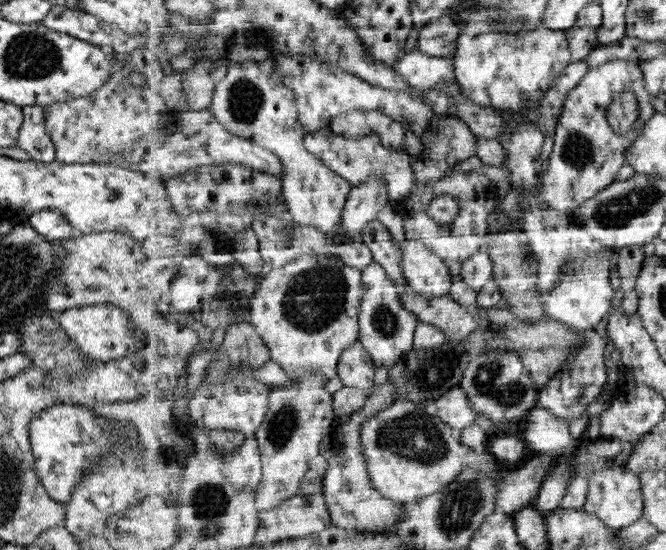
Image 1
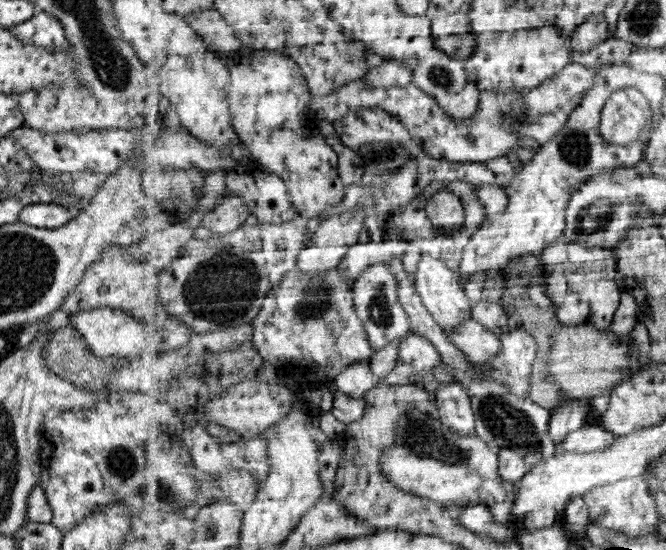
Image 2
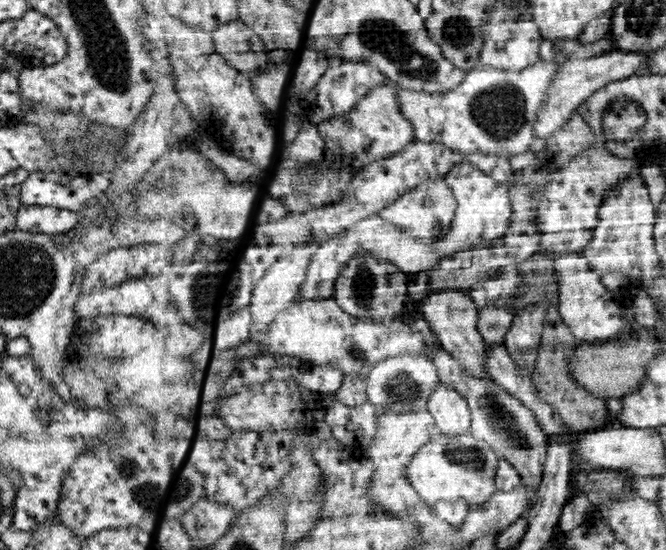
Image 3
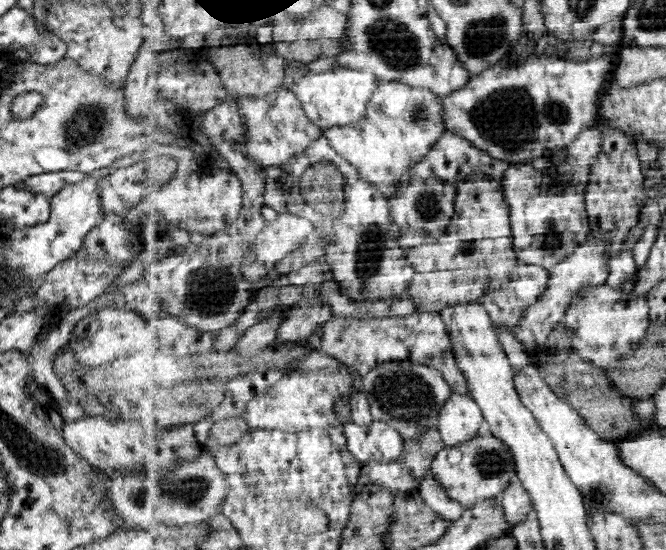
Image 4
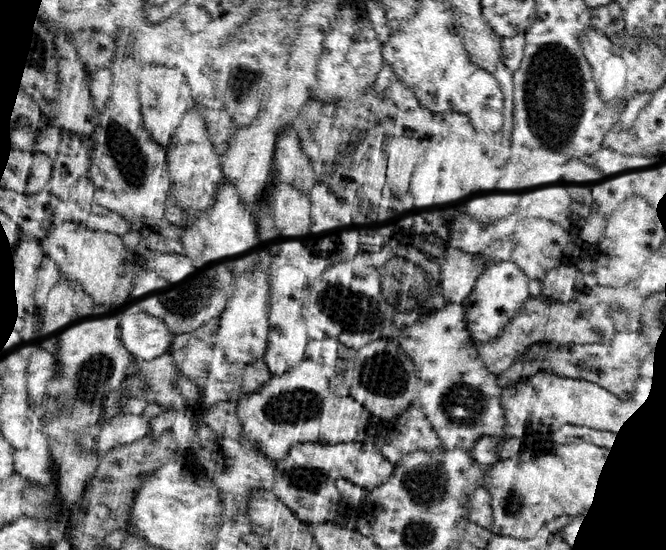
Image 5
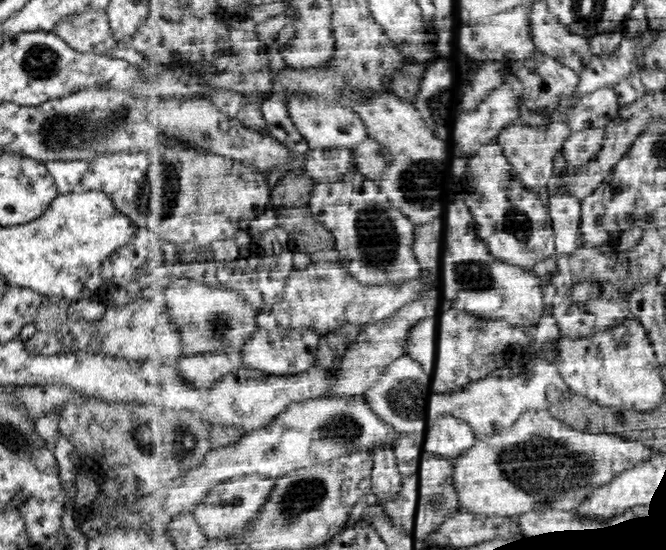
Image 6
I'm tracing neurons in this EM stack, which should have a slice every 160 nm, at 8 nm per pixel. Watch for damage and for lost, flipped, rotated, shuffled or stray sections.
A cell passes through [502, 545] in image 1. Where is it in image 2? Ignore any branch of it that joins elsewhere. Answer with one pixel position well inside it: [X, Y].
[479, 519]

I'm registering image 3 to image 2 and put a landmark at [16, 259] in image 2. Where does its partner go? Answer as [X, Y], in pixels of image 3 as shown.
[25, 262]

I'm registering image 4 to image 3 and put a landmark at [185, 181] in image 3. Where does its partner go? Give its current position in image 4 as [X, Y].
[169, 176]

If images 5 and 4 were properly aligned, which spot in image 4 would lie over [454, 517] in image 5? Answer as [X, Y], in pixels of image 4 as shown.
[530, 82]

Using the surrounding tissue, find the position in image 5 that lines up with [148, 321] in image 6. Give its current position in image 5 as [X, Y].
[350, 88]

